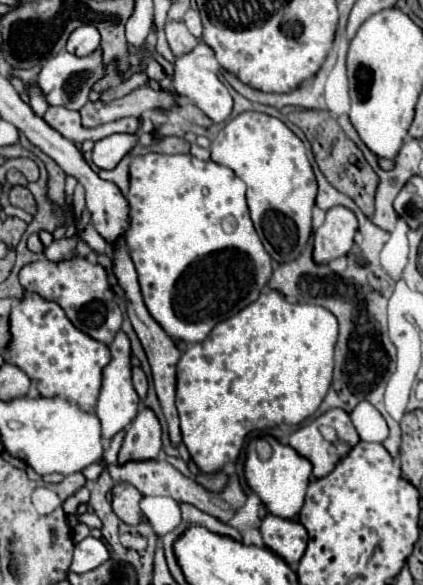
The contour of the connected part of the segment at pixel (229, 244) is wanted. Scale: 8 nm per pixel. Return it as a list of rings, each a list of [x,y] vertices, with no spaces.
[[[146,154],[130,164],[130,228],[126,246],[136,266],[144,304],[152,318],[174,340],[202,342],[210,330],[254,302],[272,274],[272,258],[264,250],[246,206],[246,184],[216,162],[198,160],[192,154]]]

